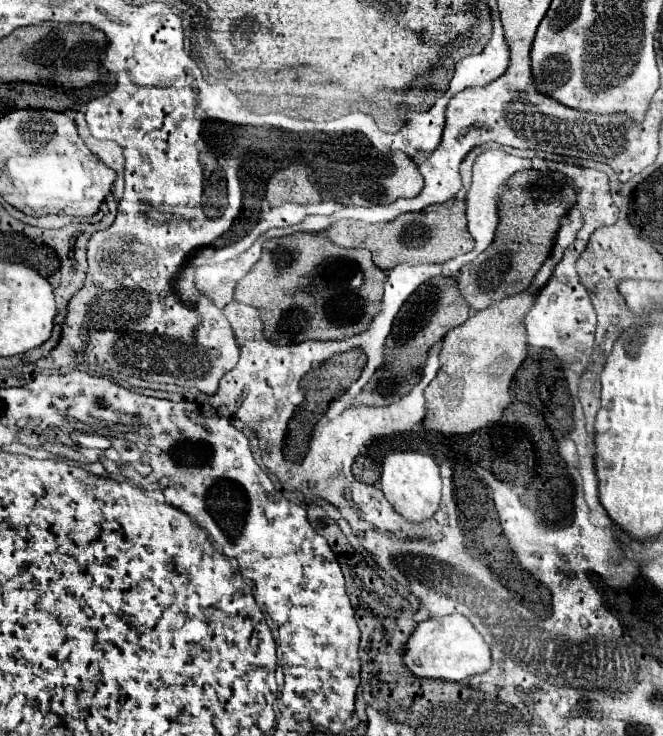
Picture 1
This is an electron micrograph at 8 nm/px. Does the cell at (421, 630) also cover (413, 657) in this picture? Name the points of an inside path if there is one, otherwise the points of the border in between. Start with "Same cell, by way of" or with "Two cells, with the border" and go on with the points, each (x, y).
Same cell, by way of (421, 644)

